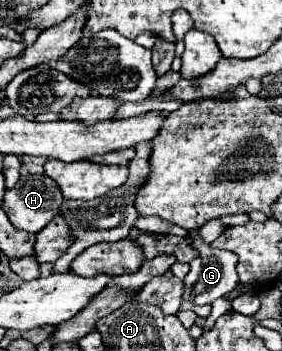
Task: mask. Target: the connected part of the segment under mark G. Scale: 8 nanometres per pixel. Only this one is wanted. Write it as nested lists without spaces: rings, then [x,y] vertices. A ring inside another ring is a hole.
[[[191,231],[189,239],[191,239],[191,245],[199,251],[199,257],[189,263],[191,271],[189,271],[189,273],[185,275],[185,279],[183,279],[183,299],[185,299],[185,301],[191,301],[191,303],[195,303],[195,305],[209,305],[209,303],[213,303],[215,299],[219,299],[219,297],[231,293],[231,291],[237,287],[239,275],[237,275],[237,269],[235,269],[235,267],[237,267],[237,261],[239,261],[239,259],[237,259],[237,255],[231,253],[231,251],[221,251],[221,249],[209,247],[209,245],[199,237],[197,231]]]

